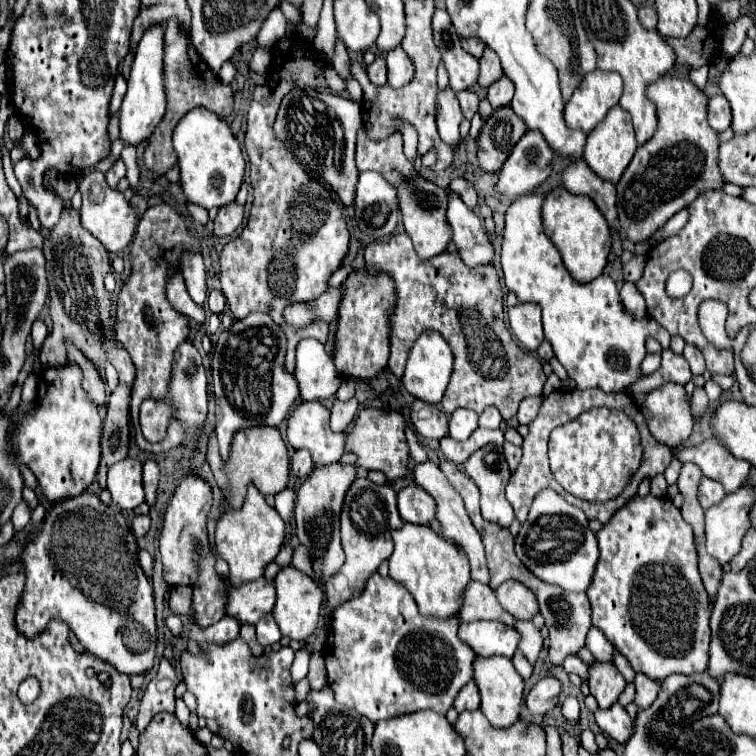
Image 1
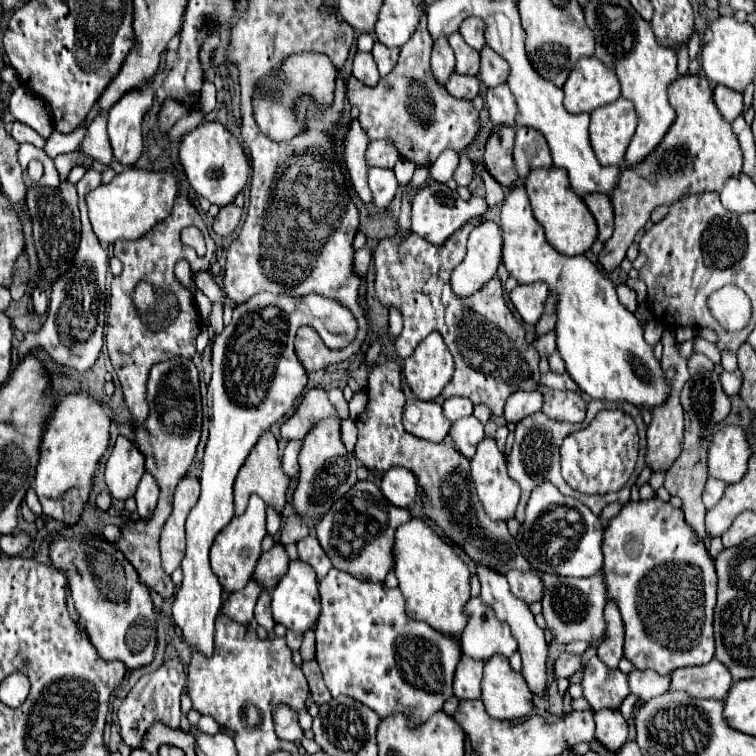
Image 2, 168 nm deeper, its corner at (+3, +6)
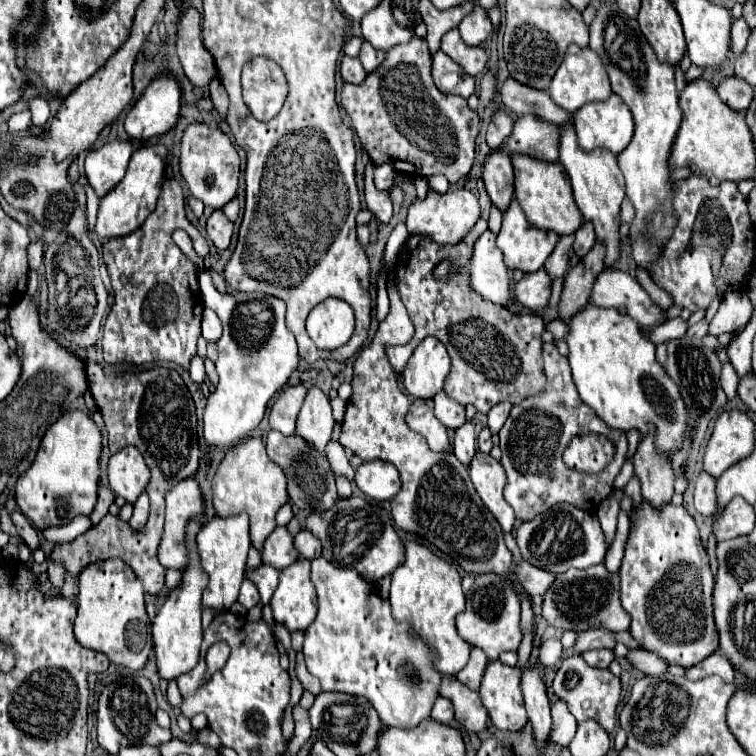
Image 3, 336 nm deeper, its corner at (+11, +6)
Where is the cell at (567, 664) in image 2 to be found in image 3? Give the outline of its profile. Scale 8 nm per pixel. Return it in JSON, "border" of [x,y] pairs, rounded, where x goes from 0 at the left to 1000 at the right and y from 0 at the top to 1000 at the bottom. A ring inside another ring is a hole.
{"border":[[[784,832],[784,835],[774,835],[766,840],[763,851],[761,851],[761,861],[776,861],[776,858],[787,858],[787,856],[803,856],[803,858],[813,858],[816,848],[813,848],[813,837],[806,832]]]}

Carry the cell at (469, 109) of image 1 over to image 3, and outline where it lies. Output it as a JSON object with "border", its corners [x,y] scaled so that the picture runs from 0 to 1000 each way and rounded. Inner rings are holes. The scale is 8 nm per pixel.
{"border":[[[578,67],[570,83],[570,99],[575,112],[594,126],[610,126],[615,131],[620,131],[628,120],[628,104],[623,99],[615,99],[610,94],[610,89],[604,89],[604,83],[599,83],[599,78],[594,78],[586,67]]]}

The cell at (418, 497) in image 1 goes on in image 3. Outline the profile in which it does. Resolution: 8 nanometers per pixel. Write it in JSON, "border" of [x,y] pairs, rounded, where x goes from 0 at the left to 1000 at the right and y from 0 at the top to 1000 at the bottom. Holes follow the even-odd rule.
{"border":[[[483,610],[470,620],[470,639],[485,657],[496,663],[515,663],[530,647],[525,620],[512,610]]]}

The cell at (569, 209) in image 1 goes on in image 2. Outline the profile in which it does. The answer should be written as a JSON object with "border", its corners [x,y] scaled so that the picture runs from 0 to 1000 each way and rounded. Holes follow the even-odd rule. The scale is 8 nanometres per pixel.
{"border":[[[734,221],[702,226],[702,231],[697,231],[694,237],[694,247],[708,290],[718,298],[724,319],[750,340],[774,337],[790,319],[790,295],[776,271],[771,269],[771,263],[753,247],[750,226]]]}

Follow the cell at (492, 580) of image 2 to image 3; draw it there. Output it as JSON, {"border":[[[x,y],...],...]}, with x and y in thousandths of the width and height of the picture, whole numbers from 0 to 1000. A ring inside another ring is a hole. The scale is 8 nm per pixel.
{"border":[[[694,880],[689,911],[692,911],[692,922],[694,922],[694,935],[700,943],[700,956],[705,962],[708,988],[716,993],[718,985],[726,980],[729,938],[726,938],[724,911],[721,911],[721,903],[718,903],[713,888],[710,888],[710,880],[705,885],[700,885],[700,880]]]}

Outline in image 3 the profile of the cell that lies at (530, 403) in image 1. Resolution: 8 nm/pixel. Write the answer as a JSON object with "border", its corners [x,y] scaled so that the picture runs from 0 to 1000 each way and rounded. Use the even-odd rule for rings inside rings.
{"border":[[[665,530],[665,533],[657,533],[649,544],[647,544],[647,557],[644,557],[644,565],[649,567],[649,573],[660,573],[665,560],[671,557],[673,552],[673,544],[676,544],[679,536],[673,536],[673,530]]]}

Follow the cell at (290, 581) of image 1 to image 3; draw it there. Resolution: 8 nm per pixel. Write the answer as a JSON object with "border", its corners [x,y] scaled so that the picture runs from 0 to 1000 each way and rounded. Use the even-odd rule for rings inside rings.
{"border":[[[393,739],[388,747],[377,750],[356,798],[361,816],[385,837],[403,835],[419,811],[419,784],[409,753],[411,742],[406,739]]]}

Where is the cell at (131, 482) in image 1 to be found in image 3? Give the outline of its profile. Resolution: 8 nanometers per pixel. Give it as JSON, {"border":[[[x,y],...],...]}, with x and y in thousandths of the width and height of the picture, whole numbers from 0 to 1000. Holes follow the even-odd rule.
{"border":[[[165,591],[157,599],[147,602],[142,626],[149,652],[173,668],[194,647],[197,639],[197,620],[179,591]]]}

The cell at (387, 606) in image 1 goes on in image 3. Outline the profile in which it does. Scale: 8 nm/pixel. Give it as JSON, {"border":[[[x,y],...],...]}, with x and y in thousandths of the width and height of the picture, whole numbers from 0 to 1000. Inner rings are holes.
{"border":[[[427,737],[411,742],[411,766],[422,790],[422,808],[417,821],[403,835],[401,866],[406,885],[422,896],[427,914],[451,914],[464,919],[485,922],[499,938],[509,962],[552,962],[560,951],[567,948],[570,935],[578,925],[578,909],[583,890],[573,885],[573,861],[552,843],[541,837],[536,824],[528,824],[517,813],[517,800],[501,790],[499,779],[478,766],[472,755],[462,750],[443,750]]]}

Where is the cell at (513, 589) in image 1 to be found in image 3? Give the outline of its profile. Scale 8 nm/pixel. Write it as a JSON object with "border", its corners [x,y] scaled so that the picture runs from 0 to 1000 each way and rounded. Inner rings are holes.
{"border":[[[694,742],[684,750],[684,763],[700,787],[718,787],[729,776],[731,766],[737,766],[737,761],[731,761],[729,755],[705,750],[702,745]]]}

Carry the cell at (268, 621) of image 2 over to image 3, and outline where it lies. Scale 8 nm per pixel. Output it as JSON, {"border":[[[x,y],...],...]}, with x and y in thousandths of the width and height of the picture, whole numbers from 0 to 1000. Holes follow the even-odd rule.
{"border":[[[321,766],[321,771],[319,771],[316,798],[327,806],[343,800],[343,782],[340,782],[340,776],[335,776],[335,771],[329,771],[329,766]]]}

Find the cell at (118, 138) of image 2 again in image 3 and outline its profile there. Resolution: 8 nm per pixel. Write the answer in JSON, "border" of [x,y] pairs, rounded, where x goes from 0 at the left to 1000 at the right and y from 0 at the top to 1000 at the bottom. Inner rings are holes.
{"border":[[[144,187],[131,197],[120,197],[112,210],[112,231],[128,261],[136,263],[165,231],[176,194],[171,187]]]}

